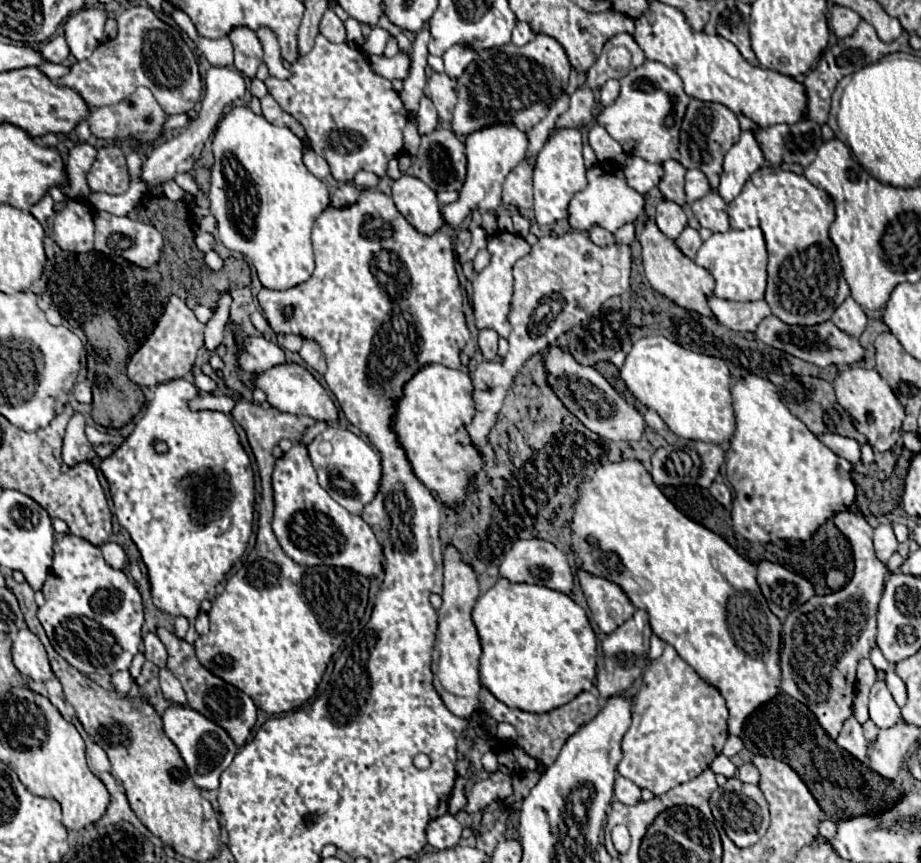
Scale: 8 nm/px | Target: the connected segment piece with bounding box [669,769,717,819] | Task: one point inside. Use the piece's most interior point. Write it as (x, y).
(696, 793)

